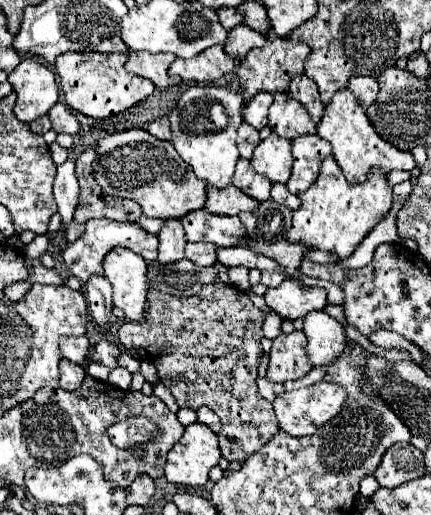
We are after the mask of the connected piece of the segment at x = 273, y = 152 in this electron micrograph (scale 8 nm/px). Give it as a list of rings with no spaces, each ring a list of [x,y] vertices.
[[[270,134],[256,146],[250,162],[254,170],[270,178],[270,182],[286,182],[292,168],[292,142]]]

